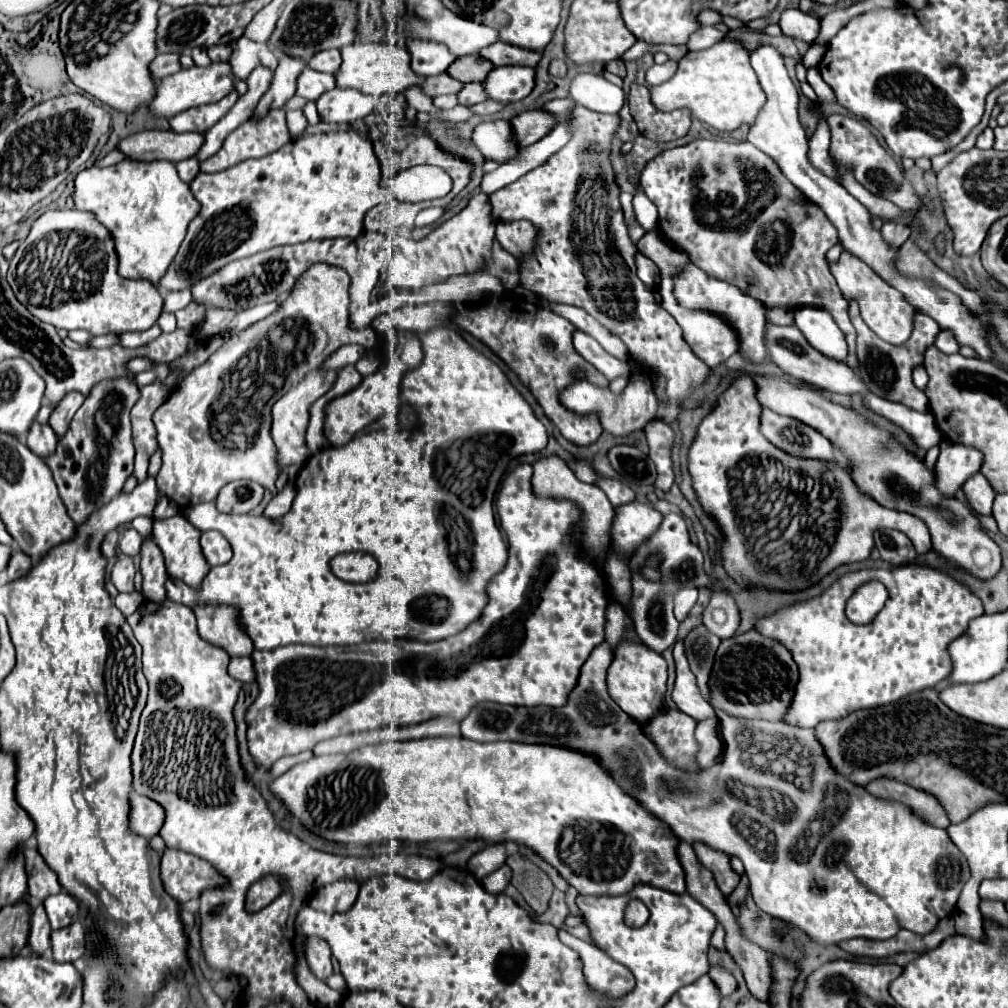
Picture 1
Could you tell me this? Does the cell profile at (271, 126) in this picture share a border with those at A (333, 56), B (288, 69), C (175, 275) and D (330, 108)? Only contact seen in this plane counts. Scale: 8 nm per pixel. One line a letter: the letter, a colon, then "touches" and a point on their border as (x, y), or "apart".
A: apart
B: touches (267, 111)
C: touches (245, 159)
D: apart

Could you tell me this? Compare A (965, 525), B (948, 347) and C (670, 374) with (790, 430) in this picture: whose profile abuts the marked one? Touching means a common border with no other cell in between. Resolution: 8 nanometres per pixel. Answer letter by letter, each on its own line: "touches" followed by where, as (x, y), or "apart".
A: touches (801, 422)
B: apart
C: apart

